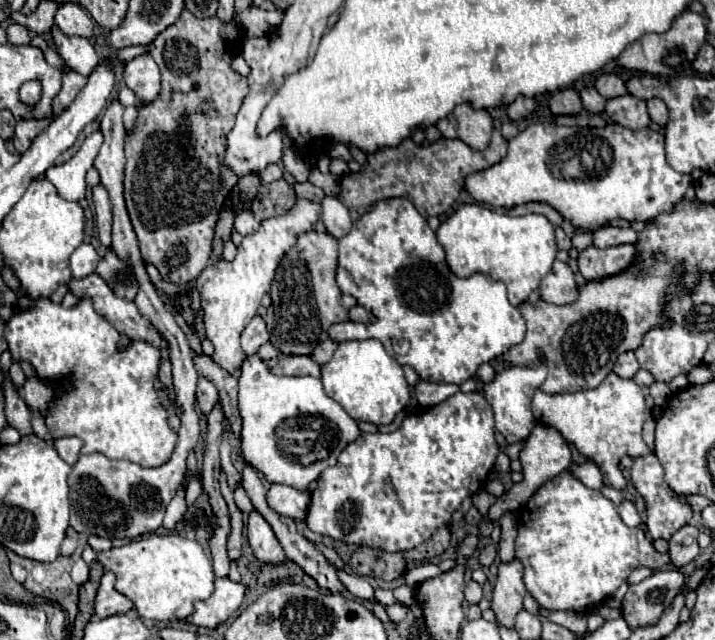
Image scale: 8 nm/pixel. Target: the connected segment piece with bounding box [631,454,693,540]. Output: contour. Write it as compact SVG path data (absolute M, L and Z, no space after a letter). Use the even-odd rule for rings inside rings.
M647 454L647 456L635 458L635 462L631 466L631 480L633 480L635 488L639 490L639 494L647 502L647 522L645 524L647 524L647 530L649 530L649 534L651 534L653 540L657 540L657 538L669 540L681 526L685 526L691 520L693 510L685 502L677 500L671 494L669 486L663 480L663 466L659 464L659 460L657 460L655 454Z

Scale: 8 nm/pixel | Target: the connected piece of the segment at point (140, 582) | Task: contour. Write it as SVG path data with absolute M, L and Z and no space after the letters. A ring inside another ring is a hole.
M151 534L147 538L133 540L125 546L111 548L107 552L95 552L86 545L83 560L99 560L105 570L115 572L115 590L127 596L143 620L169 622L185 620L195 612L193 602L205 600L213 592L213 562L195 540L187 540L179 534Z

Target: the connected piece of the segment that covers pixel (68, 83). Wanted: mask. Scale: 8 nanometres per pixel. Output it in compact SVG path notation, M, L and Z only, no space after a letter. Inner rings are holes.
M59 58L59 64L53 64L53 66L57 66L61 70L61 76L63 76L63 88L53 100L53 112L61 114L75 100L79 90L87 84L87 78L77 74L77 72L65 72L65 64L61 58Z

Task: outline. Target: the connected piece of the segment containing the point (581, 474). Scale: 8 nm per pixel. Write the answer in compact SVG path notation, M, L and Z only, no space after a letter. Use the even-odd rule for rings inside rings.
M583 462L583 464L571 464L569 468L583 484L587 484L589 488L595 488L595 490L601 490L603 486L603 474L601 470L593 464L593 462Z

